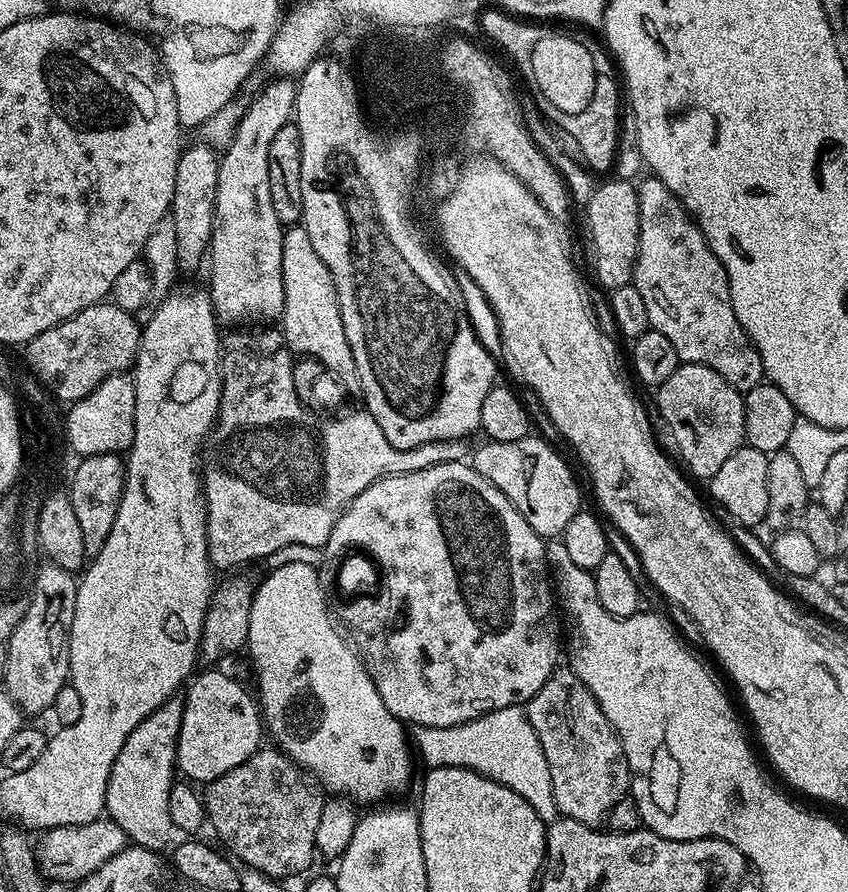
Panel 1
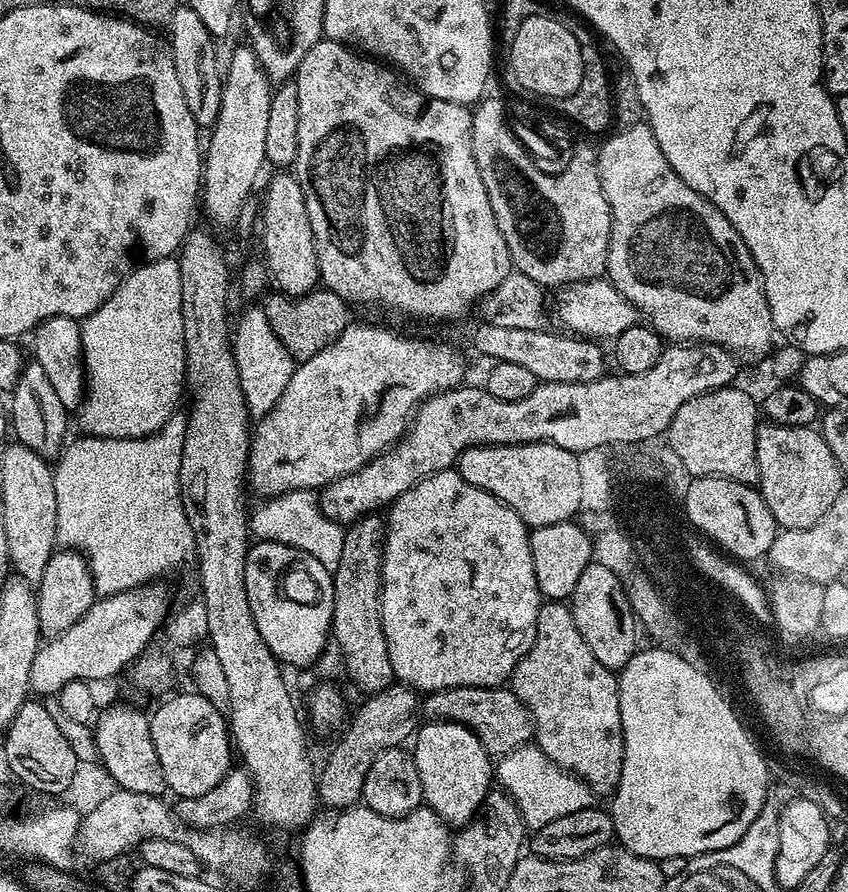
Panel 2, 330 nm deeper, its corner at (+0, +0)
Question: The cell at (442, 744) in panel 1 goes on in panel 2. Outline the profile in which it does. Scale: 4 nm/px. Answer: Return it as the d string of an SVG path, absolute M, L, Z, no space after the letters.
M532 742L499 757L494 768L494 776L499 787L507 792L508 797L518 806L525 825L532 830L546 826L546 822L554 822L554 818L574 814L577 810L586 810L594 804L592 789L577 776L559 768Z

